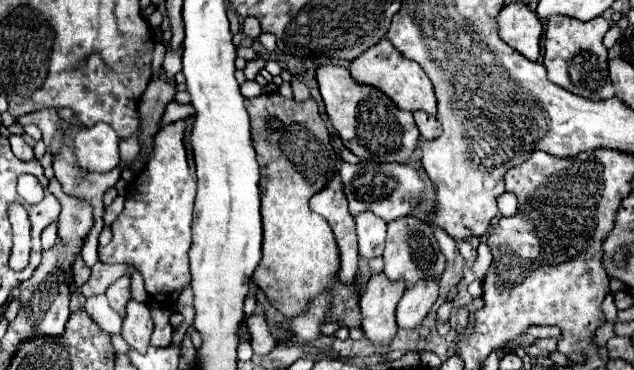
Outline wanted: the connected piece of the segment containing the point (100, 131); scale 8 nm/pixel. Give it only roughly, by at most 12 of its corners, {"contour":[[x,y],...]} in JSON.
{"contour":[[106,122],[80,128],[78,164],[110,172],[120,164],[120,138]]}

